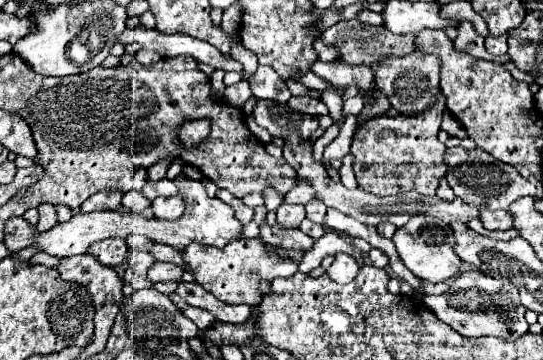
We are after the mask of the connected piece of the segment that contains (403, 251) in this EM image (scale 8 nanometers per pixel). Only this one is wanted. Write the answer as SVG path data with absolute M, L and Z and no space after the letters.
M416 215L404 227L396 229L392 241L394 241L396 251L398 251L400 259L404 261L404 265L422 281L430 281L430 283L450 281L456 275L460 275L460 271L464 269L464 261L454 253L454 245L456 245L454 231L450 227L442 225L442 221L438 221L438 219L432 219L426 215Z

